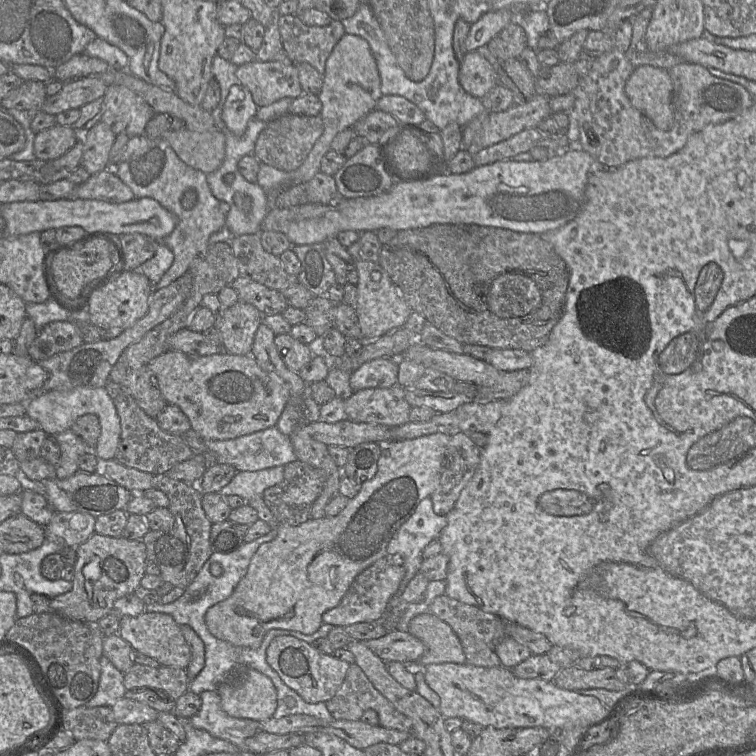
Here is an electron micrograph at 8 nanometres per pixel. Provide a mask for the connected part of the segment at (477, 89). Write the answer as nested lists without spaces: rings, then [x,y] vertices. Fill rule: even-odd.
[[[477,51],[464,55],[458,80],[465,92],[479,99],[498,83],[495,69]]]

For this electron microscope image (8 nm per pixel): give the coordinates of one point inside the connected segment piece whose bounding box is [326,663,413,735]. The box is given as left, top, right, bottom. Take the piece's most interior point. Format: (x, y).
(357, 694)

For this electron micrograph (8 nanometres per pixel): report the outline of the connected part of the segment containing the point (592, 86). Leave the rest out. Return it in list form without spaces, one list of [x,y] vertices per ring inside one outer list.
[[[613,49],[595,58],[589,73],[580,78],[578,86],[573,90],[574,114],[580,131],[579,142],[576,146],[590,154],[605,168],[620,167],[629,161],[645,157],[668,157],[683,148],[693,134],[709,125],[735,118],[755,101],[755,98],[740,84],[713,76],[706,67],[700,64],[682,62],[667,70],[673,82],[674,124],[668,130],[660,130],[632,106],[625,94],[625,84],[635,68],[629,60],[629,54]]]

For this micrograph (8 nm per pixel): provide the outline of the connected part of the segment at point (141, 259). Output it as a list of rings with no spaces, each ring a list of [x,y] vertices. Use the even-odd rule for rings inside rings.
[[[141,233],[119,235],[121,249],[124,253],[126,270],[138,270],[152,258],[160,245],[160,240]]]

